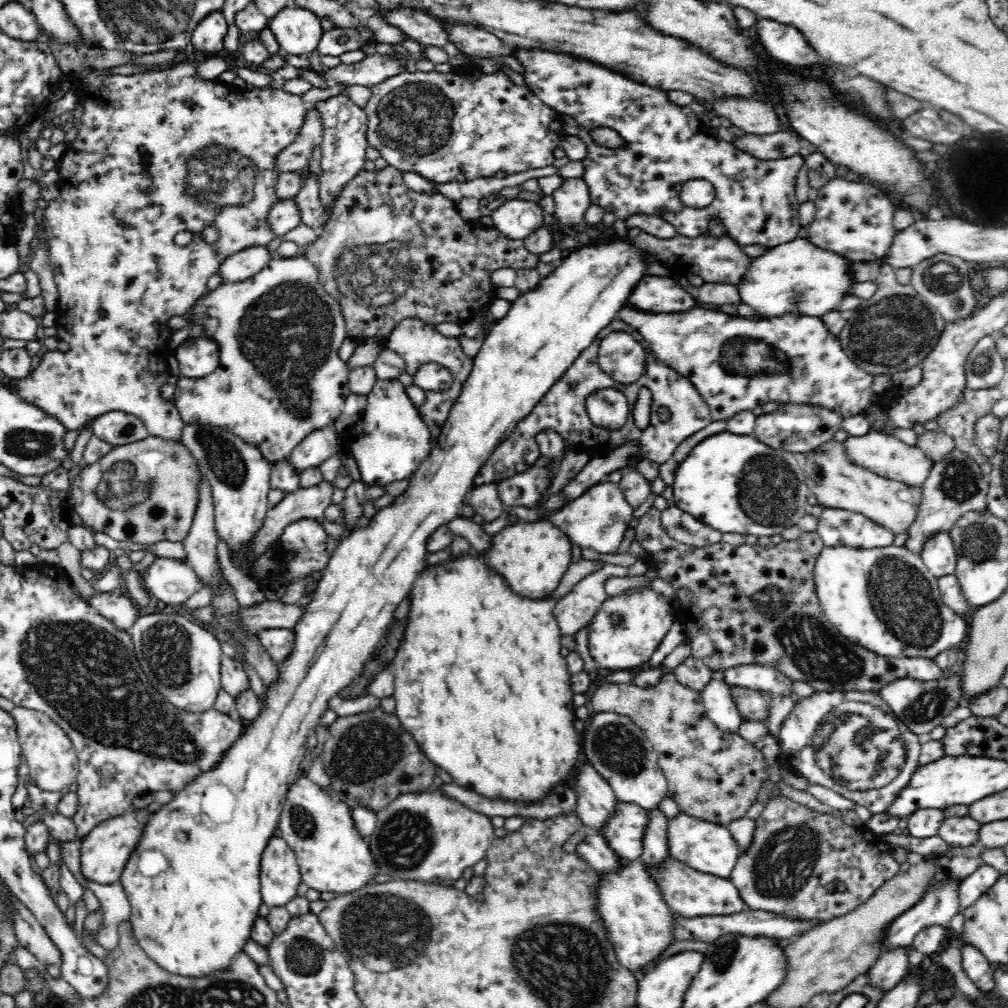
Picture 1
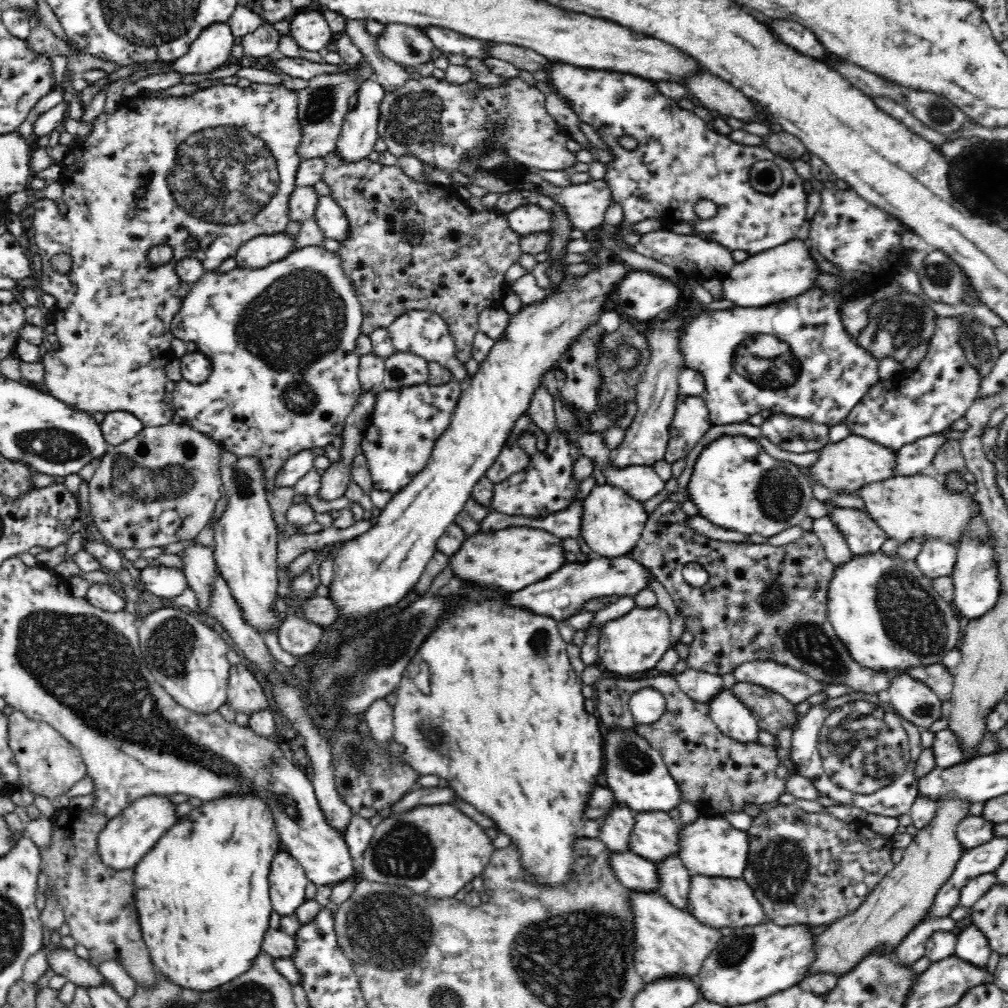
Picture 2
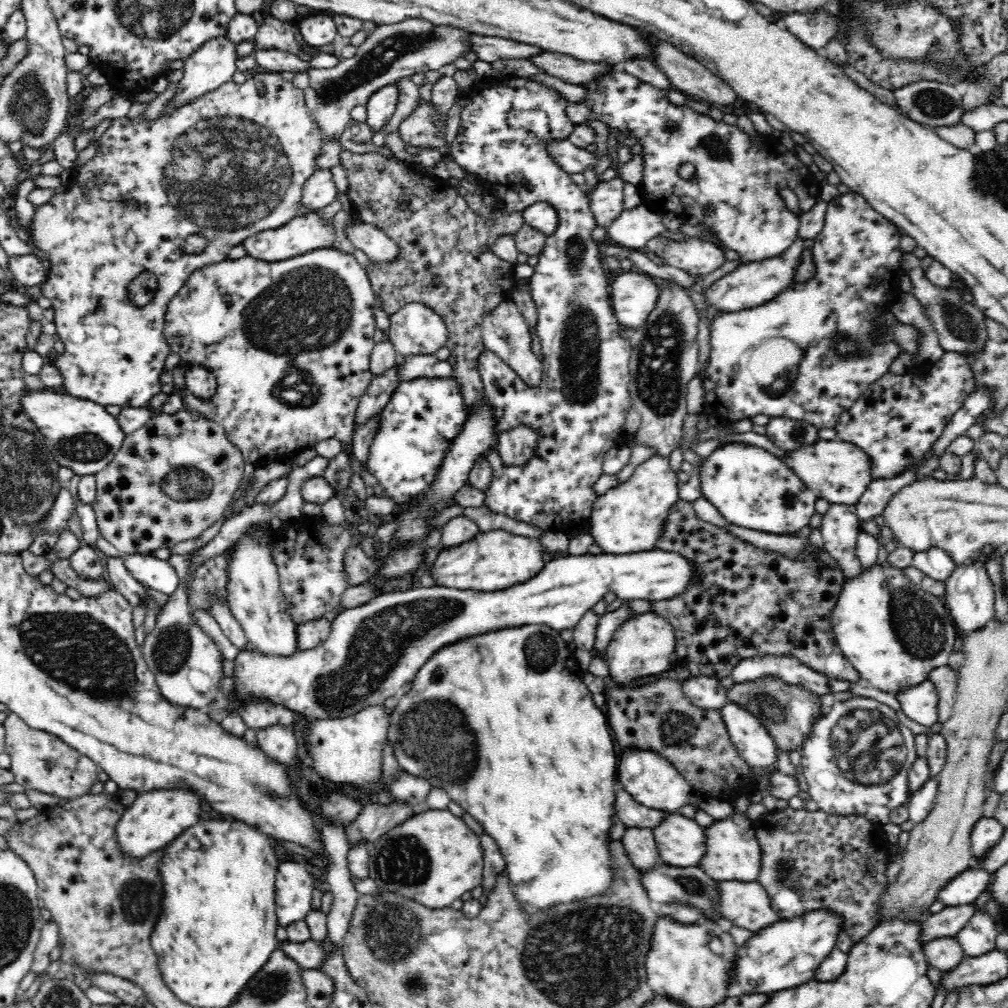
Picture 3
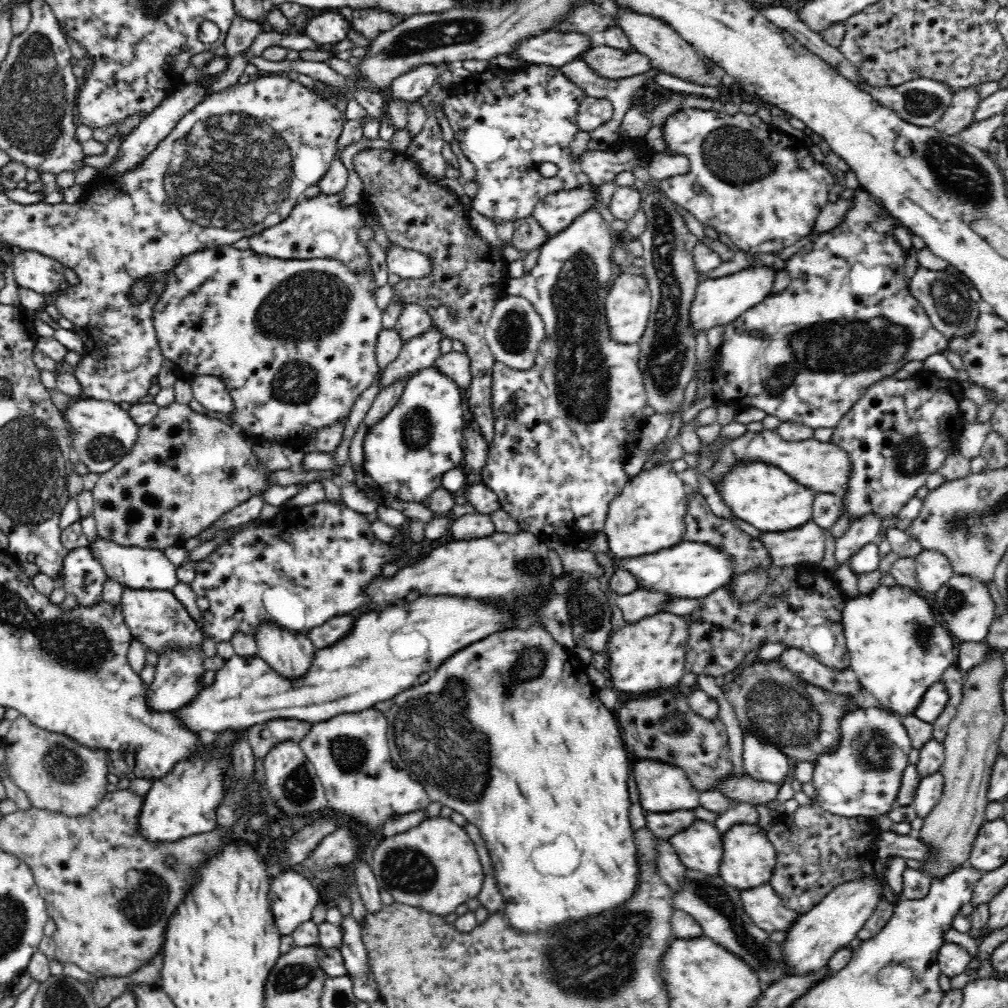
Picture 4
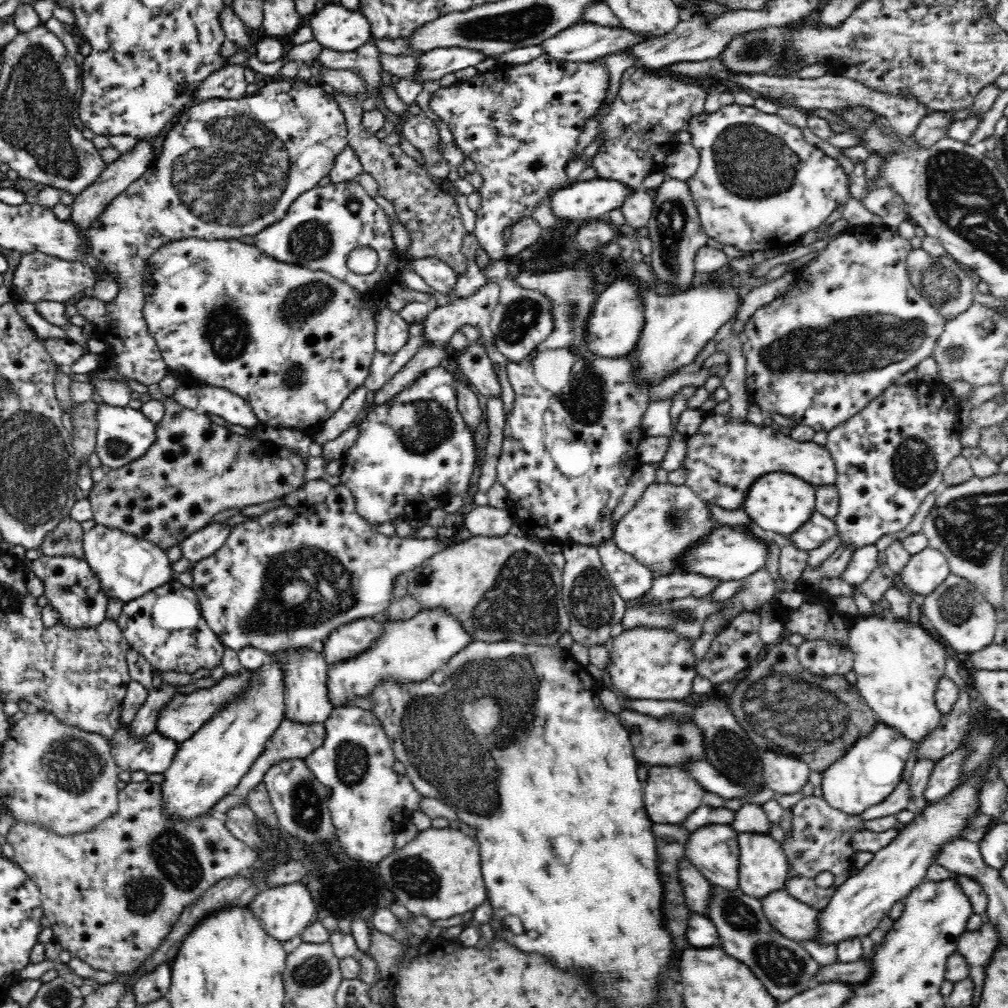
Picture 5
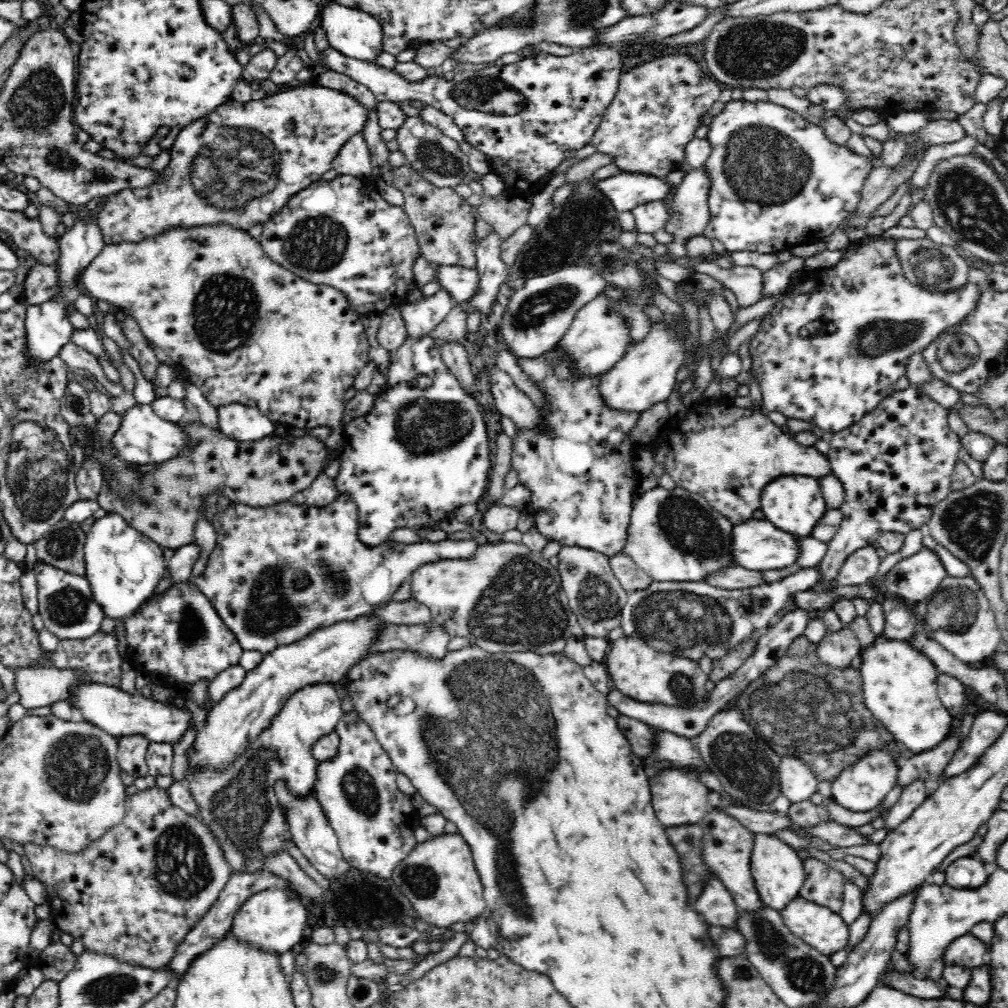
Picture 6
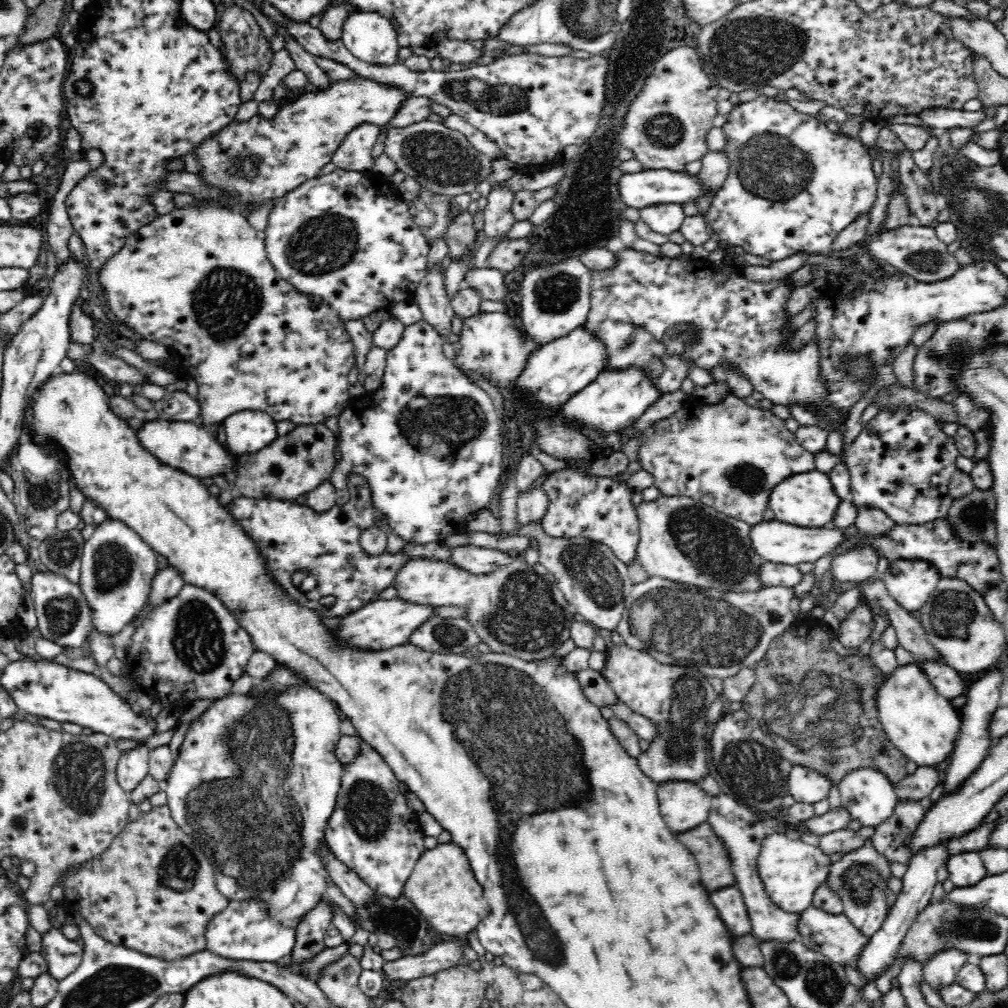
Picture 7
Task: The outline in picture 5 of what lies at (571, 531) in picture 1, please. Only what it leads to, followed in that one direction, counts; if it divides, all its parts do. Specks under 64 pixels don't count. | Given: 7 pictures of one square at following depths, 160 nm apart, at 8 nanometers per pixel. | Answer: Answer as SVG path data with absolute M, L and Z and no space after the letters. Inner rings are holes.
M653 483L646 486L642 497L626 512L614 528L613 541L621 551L647 566L656 576L676 573L680 554L712 531L710 510L688 485Z

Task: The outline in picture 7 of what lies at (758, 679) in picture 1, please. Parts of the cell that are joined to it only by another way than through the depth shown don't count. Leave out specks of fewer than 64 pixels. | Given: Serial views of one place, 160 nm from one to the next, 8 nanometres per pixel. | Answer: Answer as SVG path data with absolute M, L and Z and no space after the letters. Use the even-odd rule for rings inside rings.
M868 604L858 605L846 620L840 622L837 640L844 648L858 650L874 631L872 610Z

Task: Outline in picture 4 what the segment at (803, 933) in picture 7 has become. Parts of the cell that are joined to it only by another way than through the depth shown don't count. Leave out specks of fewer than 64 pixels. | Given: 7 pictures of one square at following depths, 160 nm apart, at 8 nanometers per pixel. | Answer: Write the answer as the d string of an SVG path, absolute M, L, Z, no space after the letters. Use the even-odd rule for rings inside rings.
M768 883L760 887L739 890L739 896L745 914L756 927L767 933L788 930L790 924L800 916L783 906L783 901Z

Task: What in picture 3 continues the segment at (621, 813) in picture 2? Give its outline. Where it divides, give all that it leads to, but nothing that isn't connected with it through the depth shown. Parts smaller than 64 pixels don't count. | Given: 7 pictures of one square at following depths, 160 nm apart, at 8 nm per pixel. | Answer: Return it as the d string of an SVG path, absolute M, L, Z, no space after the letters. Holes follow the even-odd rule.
M626 826L622 838L623 850L636 869L645 870L664 864L657 852L657 842L649 828Z

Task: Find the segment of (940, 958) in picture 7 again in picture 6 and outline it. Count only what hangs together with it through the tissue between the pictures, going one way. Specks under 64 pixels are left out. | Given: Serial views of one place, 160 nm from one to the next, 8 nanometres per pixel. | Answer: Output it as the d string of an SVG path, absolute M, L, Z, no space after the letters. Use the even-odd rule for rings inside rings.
M965 934L964 936L955 938L947 947L943 959L945 964L958 964L968 968L976 968L986 965L984 962L984 954L988 950L989 945L976 938L973 934Z

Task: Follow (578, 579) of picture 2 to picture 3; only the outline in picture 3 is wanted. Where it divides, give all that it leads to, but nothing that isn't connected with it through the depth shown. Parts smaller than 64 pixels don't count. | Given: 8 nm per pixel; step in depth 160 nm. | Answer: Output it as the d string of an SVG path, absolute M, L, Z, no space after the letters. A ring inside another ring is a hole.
M652 549L644 552L633 552L628 554L611 555L601 552L599 554L585 553L581 555L565 555L564 557L558 557L544 565L544 568L540 571L540 574L532 577L532 580L528 579L528 582L524 584L518 584L516 588L506 588L504 592L468 592L468 590L454 590L454 588L448 588L440 585L432 587L419 587L415 589L409 589L403 592L384 593L372 598L356 608L351 608L338 613L338 615L331 622L331 631L328 640L326 640L321 646L311 648L308 650L298 650L290 656L276 656L276 655L263 655L256 651L242 650L238 653L235 658L235 670L233 677L236 680L237 694L241 700L246 700L246 696L259 696L259 698L267 698L276 704L282 704L291 711L303 714L306 717L314 719L327 719L328 717L345 717L352 716L356 712L360 712L363 708L383 705L386 698L394 696L400 692L400 688L408 682L414 680L416 672L420 670L420 666L436 652L440 650L442 646L446 644L453 644L457 641L463 640L464 638L470 638L470 636L478 636L478 634L484 634L484 632L492 632L492 630L500 630L500 628L510 628L510 626L524 626L524 624L544 624L554 630L566 630L566 628L573 628L573 626L586 614L587 610L590 610L594 604L600 602L604 598L605 594L614 593L618 598L622 598L625 602L640 598L640 600L668 600L674 598L678 594L682 594L686 590L686 586L693 582L697 575L696 565L690 563L688 559L684 559L678 552L664 552L660 549Z

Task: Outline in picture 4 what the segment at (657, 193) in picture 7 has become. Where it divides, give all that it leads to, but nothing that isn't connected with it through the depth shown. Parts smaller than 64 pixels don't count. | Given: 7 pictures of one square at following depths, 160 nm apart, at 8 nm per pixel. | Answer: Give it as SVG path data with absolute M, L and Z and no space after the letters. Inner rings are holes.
M591 185L549 194L540 199L531 214L549 238L568 228L576 216L593 208L594 189Z

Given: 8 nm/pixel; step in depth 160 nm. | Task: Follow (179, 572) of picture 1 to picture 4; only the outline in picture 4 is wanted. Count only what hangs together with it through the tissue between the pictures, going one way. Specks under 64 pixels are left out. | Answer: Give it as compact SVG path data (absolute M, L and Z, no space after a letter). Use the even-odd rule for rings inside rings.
M98 538L96 543L89 545L101 559L107 576L116 580L123 587L142 588L148 590L171 591L179 580L176 576L178 569L160 549L121 547L120 545Z

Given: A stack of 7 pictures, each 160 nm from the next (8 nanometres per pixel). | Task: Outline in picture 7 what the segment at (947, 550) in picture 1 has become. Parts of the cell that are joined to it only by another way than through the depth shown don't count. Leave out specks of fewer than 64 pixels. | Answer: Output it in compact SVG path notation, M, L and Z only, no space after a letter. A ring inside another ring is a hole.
M896 559L882 574L890 596L907 611L918 611L926 604L942 578L929 560Z

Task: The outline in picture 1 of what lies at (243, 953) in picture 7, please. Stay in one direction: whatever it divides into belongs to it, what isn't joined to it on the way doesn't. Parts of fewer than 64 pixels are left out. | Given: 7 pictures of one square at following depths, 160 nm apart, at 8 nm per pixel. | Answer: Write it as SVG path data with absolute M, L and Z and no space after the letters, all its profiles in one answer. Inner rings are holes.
M275 833L260 859L260 894L267 907L282 907L296 896L301 873L295 853Z

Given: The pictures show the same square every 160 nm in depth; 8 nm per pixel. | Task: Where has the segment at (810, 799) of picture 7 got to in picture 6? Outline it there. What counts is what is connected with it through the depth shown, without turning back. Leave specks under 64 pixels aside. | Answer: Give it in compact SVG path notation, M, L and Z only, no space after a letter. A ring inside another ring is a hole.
M780 756L778 762L780 792L792 803L808 800L817 791L819 780L809 764L792 756Z

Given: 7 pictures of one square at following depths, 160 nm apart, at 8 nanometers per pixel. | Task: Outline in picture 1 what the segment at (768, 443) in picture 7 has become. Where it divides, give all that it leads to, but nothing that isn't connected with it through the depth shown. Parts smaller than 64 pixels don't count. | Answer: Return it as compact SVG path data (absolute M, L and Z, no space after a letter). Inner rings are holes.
M873 431L866 436L850 436L845 441L845 447L854 464L863 466L884 478L897 480L912 487L922 488L934 464L928 453L918 448L918 445L908 445L894 436L878 431Z

